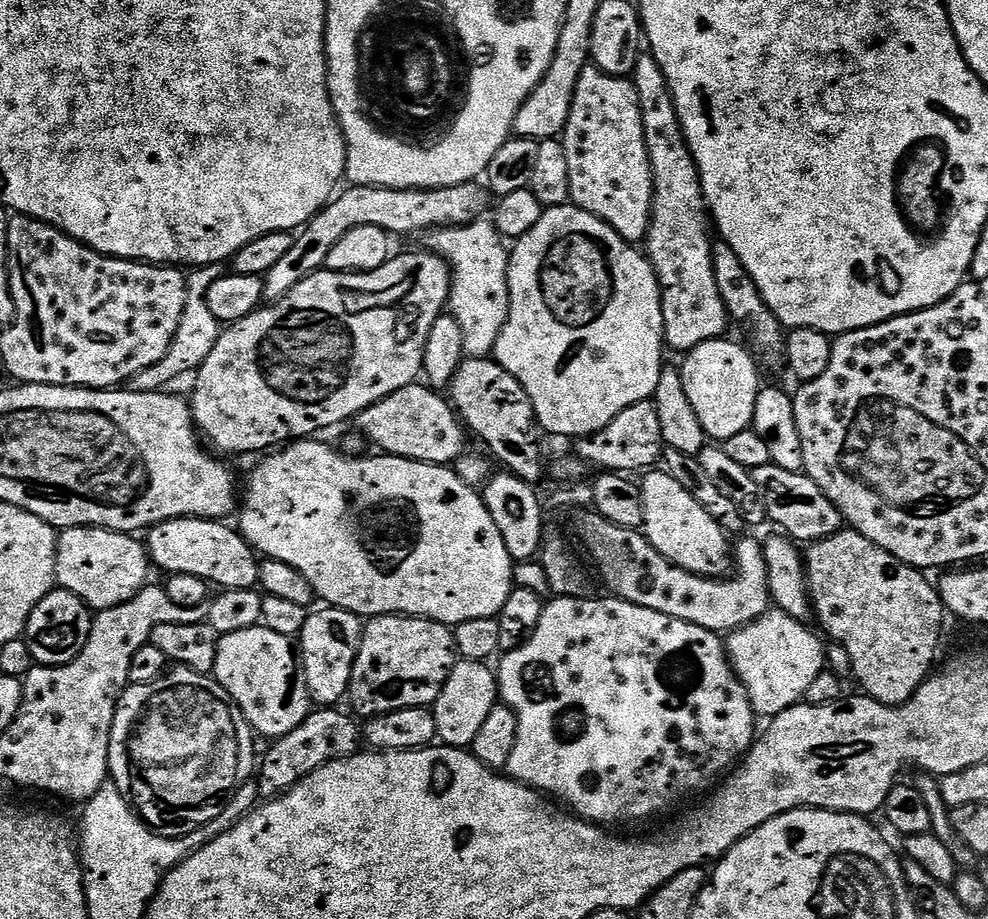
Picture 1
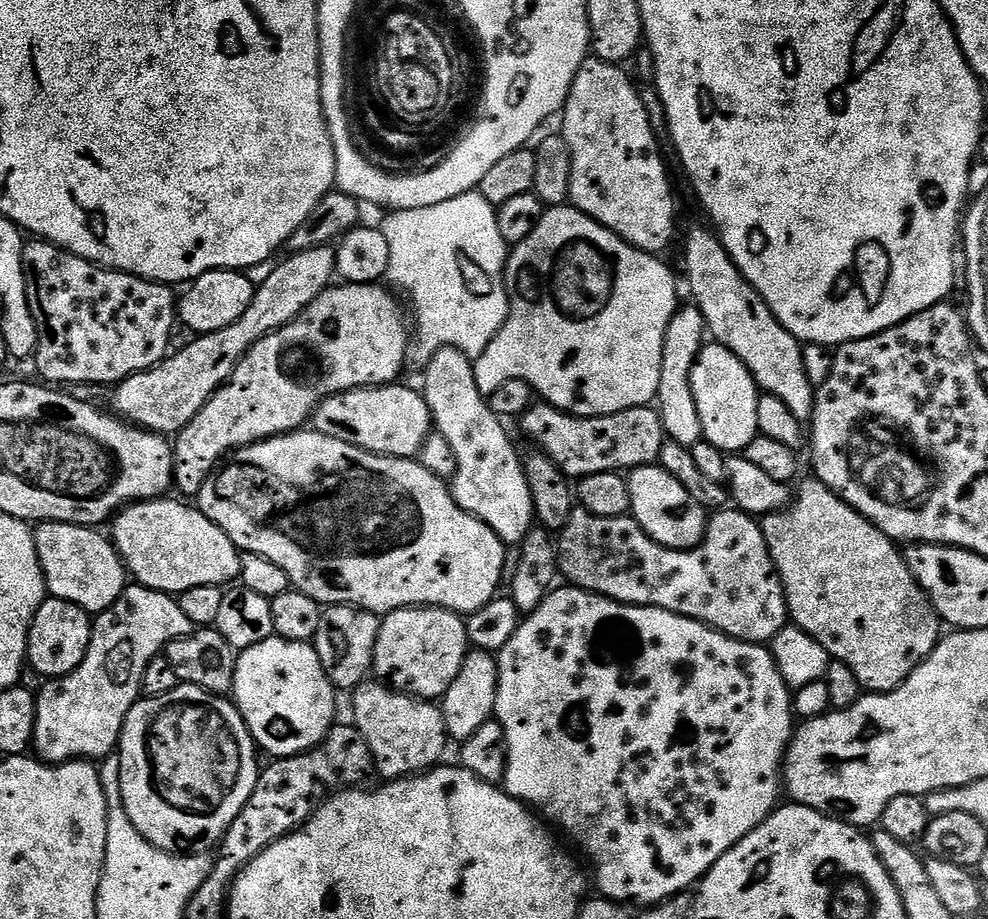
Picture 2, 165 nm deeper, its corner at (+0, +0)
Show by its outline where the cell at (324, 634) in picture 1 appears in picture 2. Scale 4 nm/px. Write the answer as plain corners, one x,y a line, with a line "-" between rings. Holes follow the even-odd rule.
347,606
324,608
322,622
318,622
314,647
330,682
335,684
337,689
354,690
369,679
379,629
380,620
375,612
363,612
360,608

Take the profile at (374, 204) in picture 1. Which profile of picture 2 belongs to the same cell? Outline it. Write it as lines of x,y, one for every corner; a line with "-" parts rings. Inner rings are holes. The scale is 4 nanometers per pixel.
329,246
306,250
305,252
293,252
285,255
285,257
281,264
277,263
273,267
270,278
266,278
256,285
254,298
250,302
246,314
242,314
242,318
238,318
238,322
230,322
230,326
226,326
217,332
205,332
197,335
185,348
180,348
177,352
175,349
150,370
128,376
120,381
119,384
115,385
110,396
111,411
127,420
128,423
135,424
137,428
144,428
147,432
158,432
165,438
175,437
177,432
182,431
192,421
194,414
198,414
198,410
202,410
202,406
206,406
210,397
227,380
231,380
238,362
251,350
254,342
266,338
266,334
286,326
294,318
301,316
306,310
306,306
310,306
310,302
314,302
314,298
318,298
318,294
322,294
333,283
336,276
335,247

